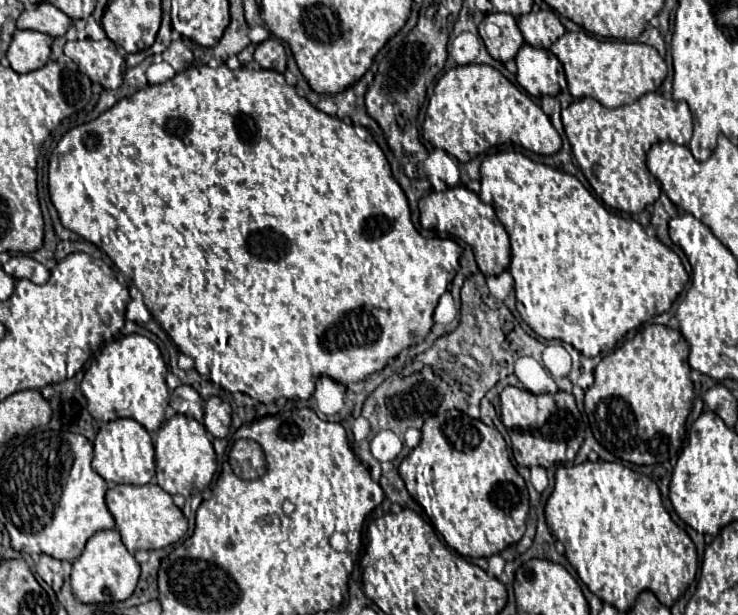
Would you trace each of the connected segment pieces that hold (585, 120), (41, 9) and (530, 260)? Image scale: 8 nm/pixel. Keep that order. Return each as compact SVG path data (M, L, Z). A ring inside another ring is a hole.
M647 93L635 103L617 109L607 109L587 97L563 109L563 125L573 155L597 197L607 207L625 213L641 213L661 193L655 191L653 177L645 165L651 145L661 141L687 145L693 133L693 117L687 103L669 101L659 93Z
M49 1L29 5L17 19L17 29L31 29L51 37L65 35L69 25L71 25L71 19L63 11L53 7Z
M503 151L489 155L481 163L479 197L483 203L493 205L511 237L509 273L515 279L517 311L521 319L543 339L569 343L585 357L595 357L603 349L615 349L629 331L665 313L690 280L679 255L657 237L647 235L637 221L607 211L577 177L533 163L521 153Z

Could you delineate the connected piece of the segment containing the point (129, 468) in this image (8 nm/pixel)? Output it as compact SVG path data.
M115 419L103 425L95 437L93 469L107 481L117 485L145 485L155 475L155 451L149 431L135 419Z

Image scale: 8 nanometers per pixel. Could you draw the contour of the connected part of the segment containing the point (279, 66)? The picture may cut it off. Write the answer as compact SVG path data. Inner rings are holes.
M265 39L263 43L259 43L253 57L263 69L273 69L273 71L283 73L287 67L285 49L277 39Z

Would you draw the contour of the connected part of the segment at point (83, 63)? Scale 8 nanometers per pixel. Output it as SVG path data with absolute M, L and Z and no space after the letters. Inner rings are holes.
M67 41L65 55L79 65L79 69L105 89L117 89L123 83L123 55L113 41Z

